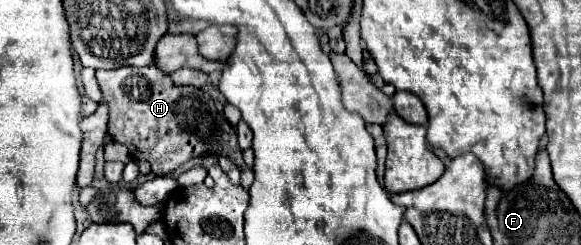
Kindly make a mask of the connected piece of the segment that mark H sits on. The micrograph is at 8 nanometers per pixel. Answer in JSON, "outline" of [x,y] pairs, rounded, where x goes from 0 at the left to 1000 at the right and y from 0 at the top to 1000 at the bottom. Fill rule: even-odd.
{"outline":[[[205,273],[167,290],[167,331],[177,404],[191,420],[191,567],[215,592],[229,649],[253,649],[263,714],[284,722],[329,649],[380,633],[415,690],[413,747],[429,776],[437,702],[418,665],[408,543],[370,445],[360,380],[339,355],[305,355],[294,339],[291,306],[274,298],[267,273]]]}

